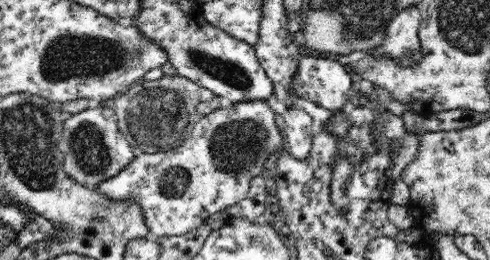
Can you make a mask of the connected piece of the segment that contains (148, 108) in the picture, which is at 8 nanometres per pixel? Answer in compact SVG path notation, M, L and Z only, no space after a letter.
M164 75L158 80L141 79L132 83L116 97L113 109L120 131L133 148L138 152L165 152L177 148L190 136L191 128L202 118L195 107L213 96L212 91L185 77Z

